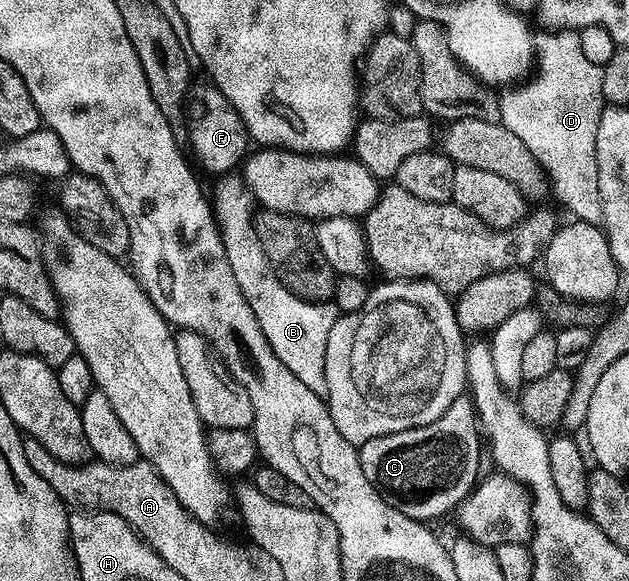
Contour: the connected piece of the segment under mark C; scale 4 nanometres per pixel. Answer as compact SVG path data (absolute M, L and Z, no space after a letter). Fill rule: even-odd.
M464 394L453 401L449 410L441 414L441 418L425 426L401 430L397 434L373 438L369 442L358 445L359 461L361 470L365 470L365 478L373 482L381 498L385 498L385 502L389 502L393 510L401 510L401 514L414 520L432 522L431 520L445 515L446 512L454 513L480 479L479 444L481 448L481 433L477 425L474 405L471 403L470 395Z

